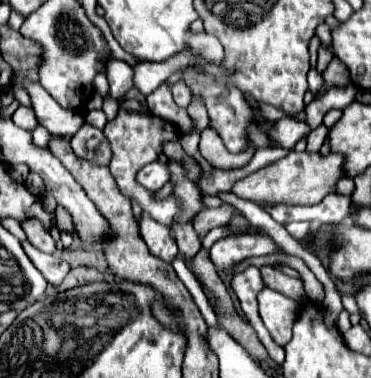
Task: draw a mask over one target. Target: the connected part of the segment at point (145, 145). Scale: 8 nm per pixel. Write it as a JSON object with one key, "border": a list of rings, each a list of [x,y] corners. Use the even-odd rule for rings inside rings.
{"border":[[[119,110],[117,118],[113,122],[107,122],[107,126],[103,128],[105,136],[111,142],[111,150],[113,150],[113,158],[109,164],[109,170],[119,186],[119,190],[123,190],[123,194],[127,198],[135,198],[143,210],[147,210],[157,222],[167,222],[167,226],[171,226],[173,216],[175,216],[175,202],[171,202],[171,196],[165,198],[163,202],[155,202],[153,200],[153,192],[143,190],[143,186],[139,186],[135,182],[135,174],[149,164],[151,160],[157,160],[163,140],[171,140],[173,136],[177,138],[177,126],[163,120],[163,118],[155,118],[155,116],[143,116],[137,112],[127,112],[127,110]]]}

